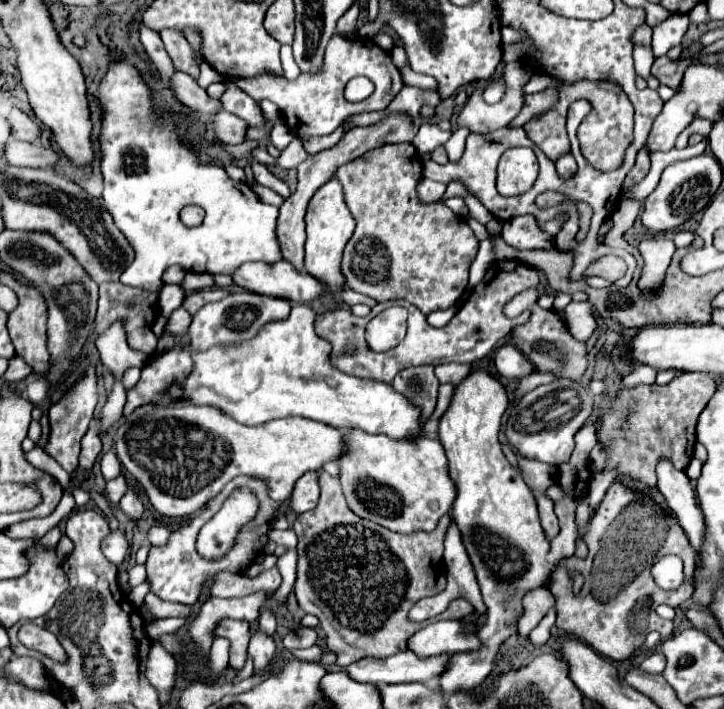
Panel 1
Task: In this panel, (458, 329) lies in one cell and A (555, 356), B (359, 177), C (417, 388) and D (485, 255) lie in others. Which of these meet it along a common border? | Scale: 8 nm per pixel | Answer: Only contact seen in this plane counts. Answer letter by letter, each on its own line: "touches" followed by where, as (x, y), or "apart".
A: touches (520, 324)
B: touches (404, 300)
C: touches (412, 367)
D: touches (483, 276)

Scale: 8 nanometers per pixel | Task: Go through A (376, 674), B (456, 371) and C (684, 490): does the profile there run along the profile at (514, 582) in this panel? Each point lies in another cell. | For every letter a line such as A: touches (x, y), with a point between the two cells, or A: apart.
A: touches (444, 669)
B: touches (464, 379)
C: apart

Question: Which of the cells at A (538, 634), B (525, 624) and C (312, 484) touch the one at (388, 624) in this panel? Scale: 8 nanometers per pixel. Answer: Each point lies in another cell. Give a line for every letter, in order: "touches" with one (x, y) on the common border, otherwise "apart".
A: apart
B: apart
C: touches (318, 499)

